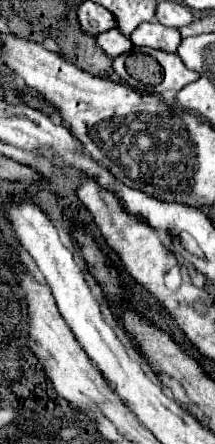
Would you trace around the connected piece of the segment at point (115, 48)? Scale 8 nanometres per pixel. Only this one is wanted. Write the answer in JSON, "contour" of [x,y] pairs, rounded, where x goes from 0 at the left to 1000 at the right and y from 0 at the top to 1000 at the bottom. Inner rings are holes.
{"contour":[[[516,65],[516,70],[488,70],[470,79],[451,79],[451,101],[507,124],[507,128],[544,128],[563,119],[591,119],[609,115],[609,92],[600,83],[563,79],[544,65]]]}

